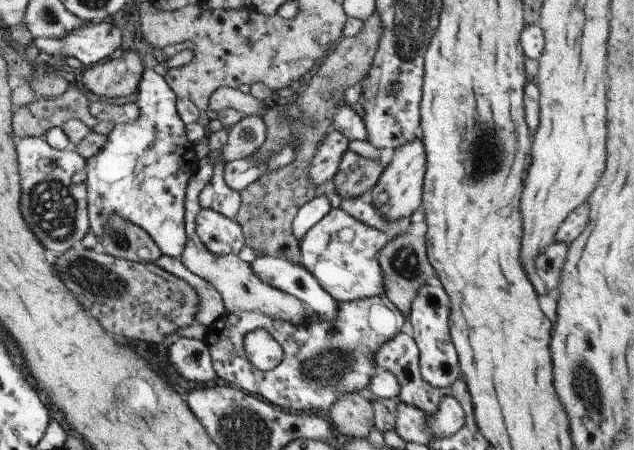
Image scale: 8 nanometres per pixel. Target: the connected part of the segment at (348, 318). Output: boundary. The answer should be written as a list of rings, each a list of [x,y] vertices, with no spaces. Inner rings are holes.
[[[385,294],[353,301],[336,301],[336,304],[338,312],[334,320],[324,320],[320,315],[311,311],[312,315],[309,319],[300,324],[276,319],[260,311],[244,311],[234,314],[225,312],[207,328],[204,339],[209,346],[216,376],[226,380],[228,385],[234,384],[253,395],[260,394],[264,400],[268,400],[274,406],[280,406],[286,410],[292,410],[292,408],[304,410],[305,413],[317,413],[324,410],[328,414],[337,398],[344,393],[346,395],[358,393],[362,389],[369,388],[370,379],[379,370],[374,360],[378,349],[408,328],[402,311],[396,308],[396,305]],[[256,329],[267,330],[283,348],[283,359],[280,364],[266,372],[256,369],[245,351],[245,336]]]

